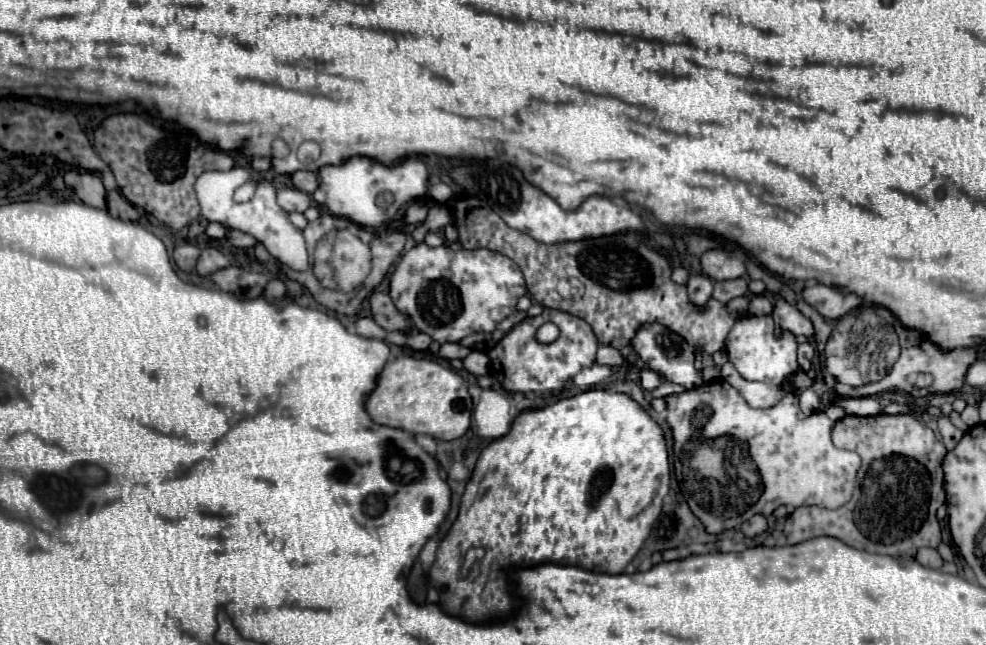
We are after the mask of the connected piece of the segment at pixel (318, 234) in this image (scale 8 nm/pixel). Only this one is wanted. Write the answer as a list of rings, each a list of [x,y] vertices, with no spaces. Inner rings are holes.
[[[325,213],[325,215],[323,215],[321,219],[317,219],[317,221],[311,221],[311,223],[303,229],[303,235],[305,235],[305,241],[307,241],[309,253],[313,253],[317,241],[319,241],[325,233],[329,233],[329,231],[331,231],[331,215],[329,215],[329,213]]]

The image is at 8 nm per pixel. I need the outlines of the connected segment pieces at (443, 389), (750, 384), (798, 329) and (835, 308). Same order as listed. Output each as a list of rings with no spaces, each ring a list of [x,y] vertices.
[[[403,355],[387,363],[379,375],[375,391],[367,399],[367,411],[375,423],[403,427],[413,435],[427,433],[443,441],[453,441],[467,433],[471,425],[471,409],[471,395],[457,371],[411,355]]]
[[[725,363],[721,367],[721,375],[725,381],[729,381],[745,399],[751,407],[773,407],[777,401],[781,401],[781,397],[785,397],[785,389],[783,387],[775,387],[775,385],[765,385],[765,383],[757,383],[757,381],[745,381],[737,369],[733,369],[731,363]]]
[[[777,299],[775,307],[773,307],[773,319],[777,325],[781,325],[783,329],[789,329],[795,335],[805,335],[805,337],[813,337],[815,329],[813,323],[791,303],[787,303],[785,299]]]
[[[809,285],[803,291],[803,299],[827,319],[839,319],[863,303],[855,293],[845,293],[827,285]]]

